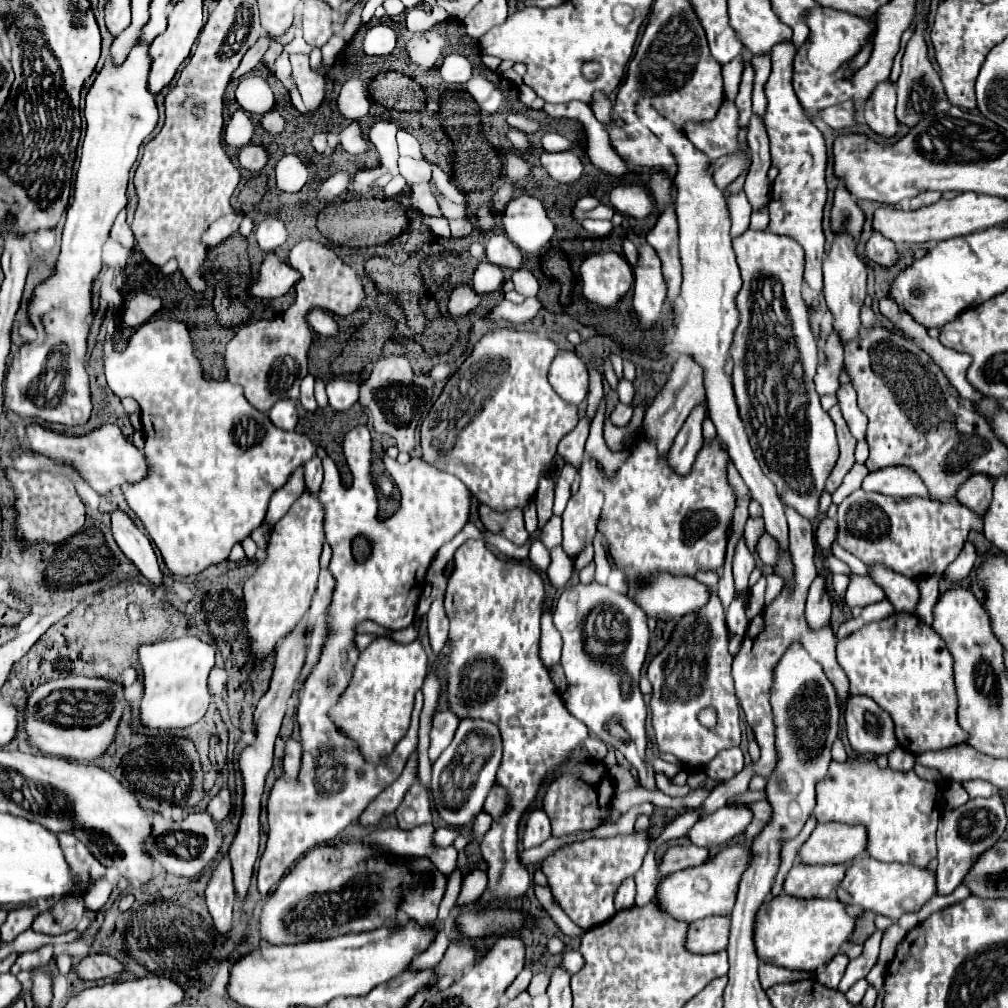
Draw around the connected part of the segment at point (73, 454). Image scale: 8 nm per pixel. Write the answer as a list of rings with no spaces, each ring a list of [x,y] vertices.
[[[28,425],[24,435],[24,447],[42,457],[64,461],[80,479],[84,479],[96,493],[104,495],[122,483],[136,483],[146,475],[146,461],[142,451],[128,443],[116,425],[100,425],[86,435],[58,433],[42,425]]]

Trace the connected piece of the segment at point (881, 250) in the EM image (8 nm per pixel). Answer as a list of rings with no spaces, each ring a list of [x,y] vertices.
[[[872,233],[872,237],[866,243],[866,257],[870,261],[876,261],[876,263],[888,267],[898,261],[898,251],[892,241],[884,239],[880,233]]]

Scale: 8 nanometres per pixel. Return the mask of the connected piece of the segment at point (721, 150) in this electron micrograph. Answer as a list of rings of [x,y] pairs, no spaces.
[[[724,99],[718,107],[718,113],[710,121],[690,121],[686,125],[686,135],[694,145],[704,151],[708,157],[718,159],[742,149],[744,143],[736,141],[738,135],[738,111],[732,101]]]

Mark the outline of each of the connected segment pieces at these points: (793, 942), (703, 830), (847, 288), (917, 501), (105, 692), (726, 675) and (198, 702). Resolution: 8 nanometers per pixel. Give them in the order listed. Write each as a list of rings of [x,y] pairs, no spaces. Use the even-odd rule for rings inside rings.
[[[776,895],[762,903],[754,921],[754,947],[760,961],[772,961],[772,965],[814,971],[828,963],[844,941],[854,931],[854,917],[846,915],[846,909],[836,899],[796,899],[788,895]]]
[[[722,807],[698,819],[684,837],[698,847],[716,847],[716,845],[728,843],[736,835],[742,835],[750,819],[752,819],[752,813],[748,811],[748,807],[740,807],[740,809]]]
[[[834,233],[834,243],[824,257],[824,297],[826,305],[834,317],[834,331],[840,343],[846,345],[860,333],[860,309],[866,299],[866,265],[856,255],[856,243],[848,233]]]
[[[862,489],[848,495],[836,515],[836,541],[848,553],[866,565],[884,565],[886,569],[910,579],[938,577],[952,563],[968,539],[970,529],[983,529],[984,521],[964,505],[940,503],[926,497],[886,497]]]
[[[78,675],[48,681],[44,683],[44,689],[36,689],[34,693],[30,693],[22,709],[26,741],[30,747],[52,757],[92,761],[110,747],[124,709],[122,703],[124,693],[118,683]]]
[[[714,591],[710,593],[710,601],[706,603],[706,607],[700,609],[700,613],[690,613],[676,621],[668,645],[648,665],[648,679],[652,683],[650,711],[652,711],[652,727],[654,727],[658,751],[678,757],[678,761],[688,769],[688,773],[702,771],[704,765],[708,765],[722,749],[740,745],[740,723],[738,723],[740,711],[738,711],[734,679],[730,677],[730,669],[732,669],[732,655],[728,653],[728,627],[724,619],[724,607]],[[706,707],[714,707],[718,713],[718,725],[714,729],[706,729],[704,725],[698,725],[698,713],[700,709]]]
[[[182,637],[172,641],[160,641],[154,645],[142,645],[138,649],[140,677],[144,683],[144,695],[140,701],[140,725],[146,729],[184,729],[184,715],[188,715],[188,727],[200,721],[208,709],[210,695],[206,677],[216,661],[216,647],[196,637]]]

